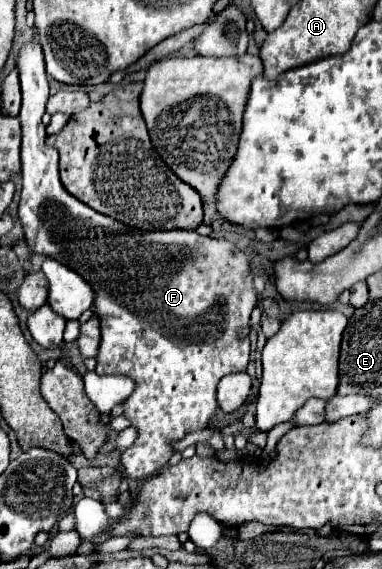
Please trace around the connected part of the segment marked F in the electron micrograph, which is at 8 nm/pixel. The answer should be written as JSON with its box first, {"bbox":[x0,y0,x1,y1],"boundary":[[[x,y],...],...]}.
{"bbox":[18,39,256,479],"boundary":[[[34,39],[32,43],[24,45],[20,49],[18,55],[18,71],[20,71],[20,85],[22,85],[22,109],[20,109],[20,123],[22,123],[22,199],[20,199],[20,207],[18,207],[18,219],[24,225],[24,233],[26,233],[26,243],[30,247],[32,253],[42,253],[48,255],[52,259],[58,259],[60,263],[72,267],[74,271],[78,271],[96,291],[96,313],[100,315],[100,327],[102,327],[102,343],[100,343],[100,353],[98,353],[98,367],[96,373],[106,375],[106,373],[114,373],[114,375],[128,375],[130,379],[134,379],[136,383],[136,391],[128,397],[128,401],[124,403],[124,417],[128,417],[132,421],[132,425],[138,429],[138,439],[134,441],[132,447],[128,447],[122,455],[122,467],[126,477],[130,479],[146,479],[150,475],[154,475],[158,469],[162,469],[168,459],[172,457],[172,441],[182,439],[184,435],[204,429],[208,425],[208,421],[212,419],[214,411],[218,409],[216,403],[216,385],[224,375],[230,373],[240,373],[246,371],[248,365],[248,355],[250,355],[250,341],[240,341],[236,337],[236,329],[240,325],[248,325],[250,323],[250,313],[256,307],[256,291],[252,285],[252,273],[250,273],[250,265],[246,255],[230,241],[226,239],[212,239],[212,237],[202,237],[196,231],[186,231],[186,229],[172,229],[172,231],[138,231],[132,229],[120,221],[114,221],[112,217],[106,217],[98,211],[94,211],[92,207],[84,205],[82,201],[78,201],[76,197],[72,197],[60,183],[60,175],[58,175],[58,151],[54,147],[46,145],[46,129],[42,125],[42,115],[46,111],[46,101],[48,101],[48,75],[46,75],[46,67],[44,67],[44,55],[40,49],[38,39]]]}

